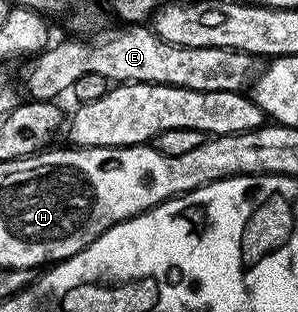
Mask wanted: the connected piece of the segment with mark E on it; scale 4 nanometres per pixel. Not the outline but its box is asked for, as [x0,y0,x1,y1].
[26,24,255,101]

